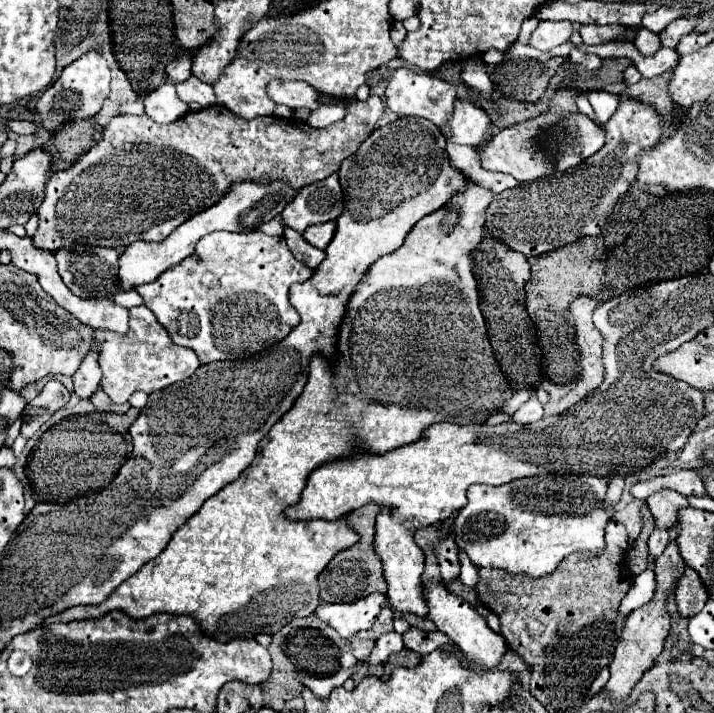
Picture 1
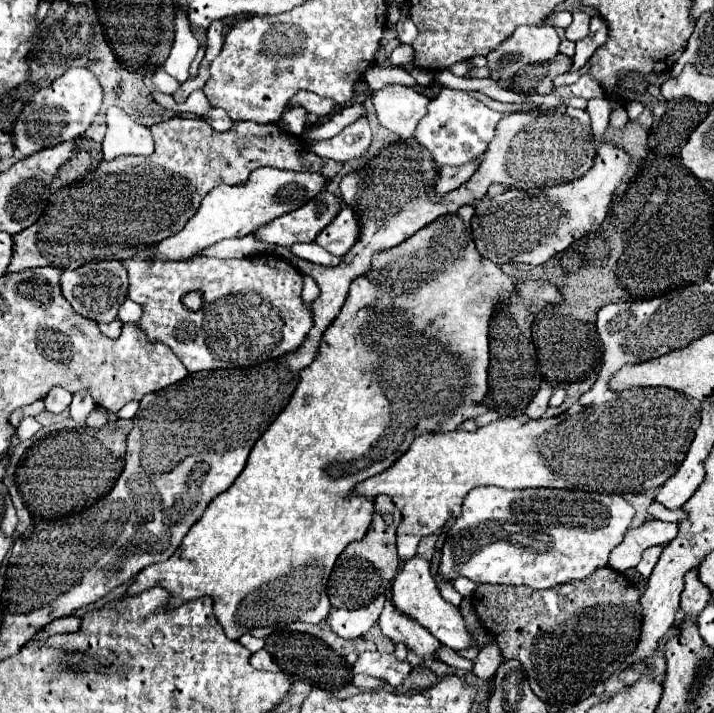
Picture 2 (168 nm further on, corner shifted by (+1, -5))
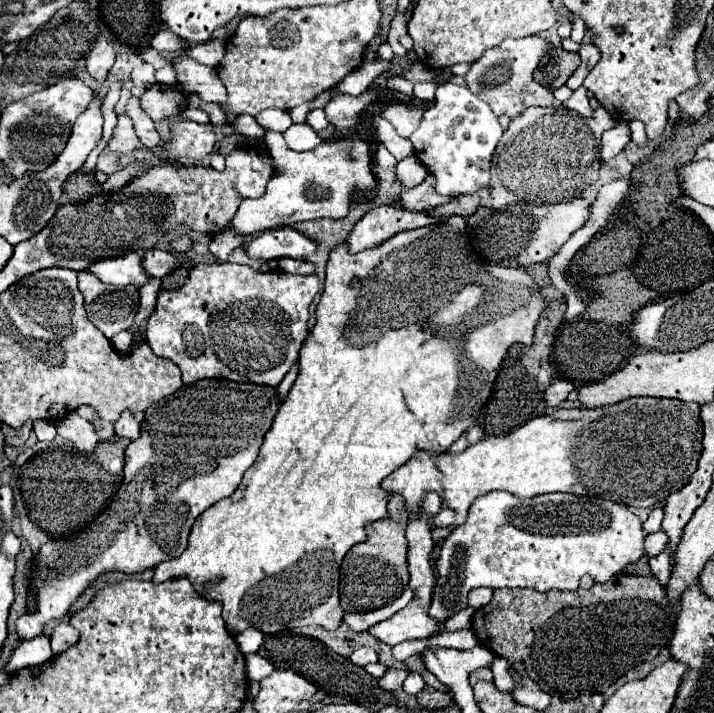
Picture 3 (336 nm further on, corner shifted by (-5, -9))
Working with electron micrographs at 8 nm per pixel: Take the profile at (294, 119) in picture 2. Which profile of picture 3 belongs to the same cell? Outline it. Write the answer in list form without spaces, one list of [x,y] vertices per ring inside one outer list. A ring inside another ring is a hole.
[[[314,109],[314,111],[306,117],[306,123],[308,123],[308,125],[312,125],[312,129],[314,129],[314,131],[326,129],[326,127],[330,125],[330,123],[328,123],[328,119],[326,119],[324,109]]]

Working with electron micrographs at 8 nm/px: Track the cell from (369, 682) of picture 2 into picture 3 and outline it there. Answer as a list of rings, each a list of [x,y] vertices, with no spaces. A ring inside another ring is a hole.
[[[388,669],[388,673],[380,679],[380,687],[386,691],[400,691],[406,677],[408,677],[408,671],[404,669]]]

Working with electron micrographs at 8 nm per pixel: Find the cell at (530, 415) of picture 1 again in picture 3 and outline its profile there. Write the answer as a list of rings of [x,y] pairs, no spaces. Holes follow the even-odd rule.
[[[560,377],[554,379],[554,381],[550,383],[550,387],[546,389],[546,393],[544,393],[548,409],[554,409],[554,407],[558,407],[562,401],[566,401],[566,397],[568,397],[574,389],[576,389],[576,387],[574,387],[572,381],[560,379]]]

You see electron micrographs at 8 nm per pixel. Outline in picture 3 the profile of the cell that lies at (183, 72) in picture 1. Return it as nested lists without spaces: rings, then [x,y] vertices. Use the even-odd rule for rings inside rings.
[[[166,65],[156,71],[156,83],[160,85],[174,85],[176,83],[176,71],[172,65]]]

